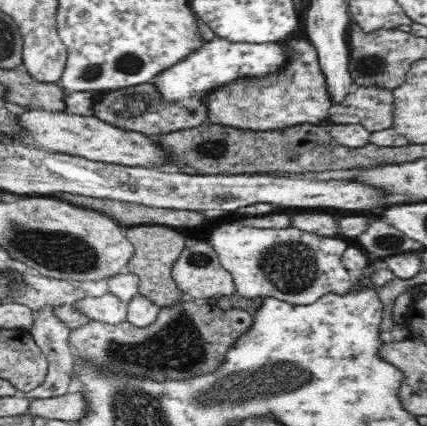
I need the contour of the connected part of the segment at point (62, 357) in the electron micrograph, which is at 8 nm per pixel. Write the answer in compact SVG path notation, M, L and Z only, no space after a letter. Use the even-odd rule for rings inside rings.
M42 306L40 310L33 310L34 323L30 329L33 334L34 341L38 344L38 347L42 350L43 355L48 357L48 374L46 380L34 388L32 392L22 394L28 399L33 398L54 398L57 396L64 396L70 392L70 381L72 380L71 374L75 366L72 359L69 339L70 329L68 325L62 324L60 320L55 320L52 316L54 314L53 306Z

